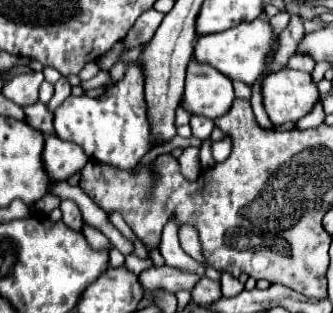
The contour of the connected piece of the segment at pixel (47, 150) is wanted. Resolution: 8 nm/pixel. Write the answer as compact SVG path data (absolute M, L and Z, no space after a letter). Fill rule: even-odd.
M48 135L42 151L42 165L50 179L68 179L86 165L86 153L72 143L60 141L56 135Z

